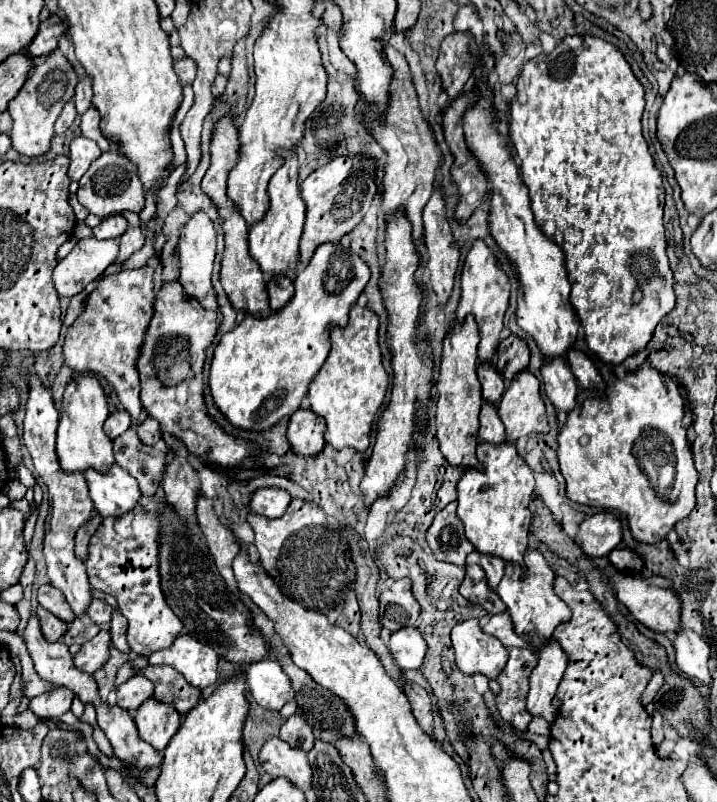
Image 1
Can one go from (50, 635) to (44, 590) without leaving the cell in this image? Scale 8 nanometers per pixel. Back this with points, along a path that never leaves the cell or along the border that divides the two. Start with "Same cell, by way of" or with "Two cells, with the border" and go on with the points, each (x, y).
Two cells, with the border (39, 606), (44, 607), (47, 611), (53, 613), (55, 617), (68, 624)

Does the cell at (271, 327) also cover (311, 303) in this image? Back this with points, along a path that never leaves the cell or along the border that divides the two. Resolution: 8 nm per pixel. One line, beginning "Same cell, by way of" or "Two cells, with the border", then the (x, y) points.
Same cell, by way of (272, 323), (294, 327)

